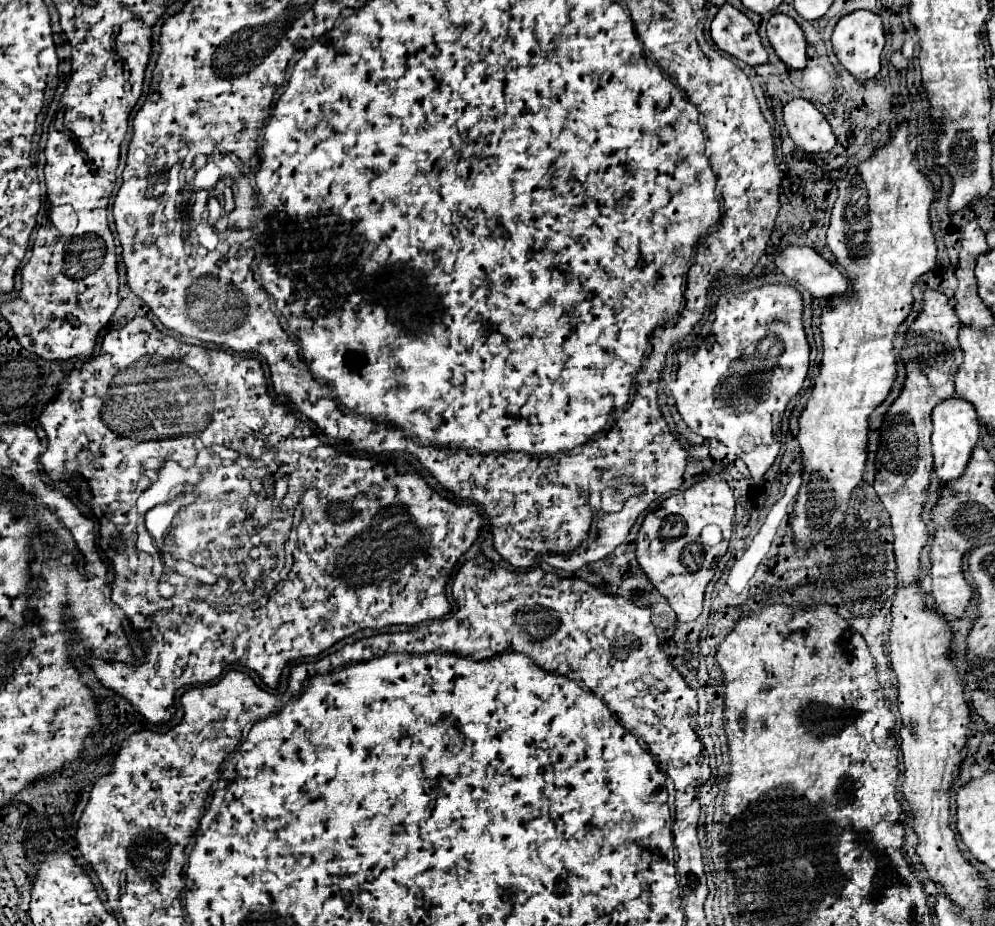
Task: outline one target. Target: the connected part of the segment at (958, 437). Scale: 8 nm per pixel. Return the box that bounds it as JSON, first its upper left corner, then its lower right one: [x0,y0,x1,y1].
[931,398,979,482]

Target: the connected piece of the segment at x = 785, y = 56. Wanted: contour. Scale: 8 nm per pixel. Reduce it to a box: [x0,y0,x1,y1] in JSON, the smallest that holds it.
[767,14,805,68]

